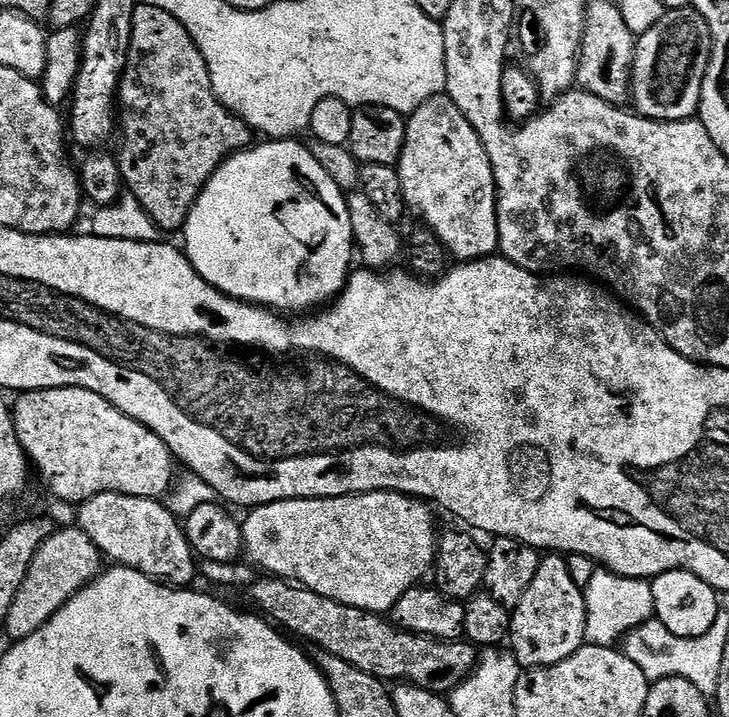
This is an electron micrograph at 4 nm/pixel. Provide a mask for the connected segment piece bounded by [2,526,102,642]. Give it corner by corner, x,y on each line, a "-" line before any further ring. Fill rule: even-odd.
80,527
53,531
52,536
42,542
38,554
34,554
30,570
26,570
22,586
18,586
18,594
14,594
14,602
10,602
8,607
2,632
9,636
9,641
30,638
30,634
46,626
46,622
50,622
50,618
54,618
54,614
58,614
58,610
62,610
62,606
70,602
70,598
74,598
100,575
100,560
102,561
102,554
98,546
90,542
90,538

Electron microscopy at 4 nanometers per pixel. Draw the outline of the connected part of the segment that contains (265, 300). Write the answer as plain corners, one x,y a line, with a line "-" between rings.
296,138
268,140
260,142
264,144
258,145
257,143
255,146
249,146
244,151
235,152
233,156
228,157
200,191
200,197
194,202
188,220
182,229
182,237
184,236
182,251
194,266
194,270
198,270
200,277
210,282
210,286
214,286
225,296
232,296
235,300
245,300
247,304
258,304
261,308
270,308
280,314
304,314
309,310
316,310
327,305
329,301
343,292
350,269
353,267
351,266
352,260
354,264
354,241
347,195
334,182
334,179
330,178
325,170
322,170
321,163
314,158
308,147
303,143
299,144
300,142

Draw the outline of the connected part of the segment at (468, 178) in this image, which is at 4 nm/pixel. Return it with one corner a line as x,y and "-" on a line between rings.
447,94
439,96
431,96
426,102
422,102
422,106
418,106
418,110
414,110
406,120
406,138
402,146
402,154
398,161
398,171
400,173
400,181
402,182
402,194
404,195
405,205
409,209
412,208
416,212
420,212
420,216
426,227
437,236
447,249
447,255
460,262
469,260
485,260
487,256
497,255
500,239
498,238
498,214
496,213
496,179
494,178
494,170
490,166
490,158
486,154
486,150
482,146
482,142
478,138
478,134
474,130
474,126
470,126
470,122
466,122
466,114
462,114
462,110
458,110
458,106
454,106

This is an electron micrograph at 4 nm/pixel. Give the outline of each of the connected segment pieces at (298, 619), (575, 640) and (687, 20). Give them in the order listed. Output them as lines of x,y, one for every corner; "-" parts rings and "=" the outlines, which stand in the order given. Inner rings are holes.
264,574
256,578
250,585
250,592
252,592
253,602
261,608
257,609
269,621
279,625
285,633
291,634
293,637
301,636
302,639
317,644
315,647
319,651
334,654
334,658
342,658
342,662
350,662
350,666
371,676
376,676
382,681
407,681
422,690
448,694
453,688
457,688
467,676
470,676
476,668
478,648
475,644
437,640
435,636
423,632
408,632
405,628
396,627
383,615
358,610
354,606
346,606
342,602
334,602
330,598
322,598
322,594
314,594
314,590
299,587
271,574
=
548,554
541,559
538,574
534,574
534,582
530,582
530,590
518,602
516,608
511,609
512,631
510,633
510,647
518,658
521,669
549,668
583,648
586,641
586,602
584,589
574,586
574,578
570,578
568,561
563,555
=
689,6
673,12
665,11
663,18
646,30
636,41
634,58
632,59
632,82
630,100
635,111
647,120
691,120
700,111
702,98
702,82
706,78
706,70
712,53
712,35
710,26
702,14

